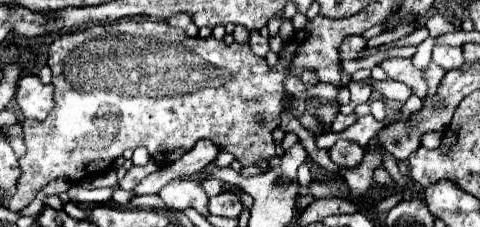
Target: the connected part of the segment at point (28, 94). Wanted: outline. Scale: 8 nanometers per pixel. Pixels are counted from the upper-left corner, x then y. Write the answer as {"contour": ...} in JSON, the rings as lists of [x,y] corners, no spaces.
{"contour":[[[34,74],[22,76],[18,82],[18,90],[16,90],[16,104],[22,112],[22,116],[34,118],[34,120],[44,120],[54,104],[52,92],[54,92],[54,86],[42,84],[38,80],[38,76],[34,76]]]}

